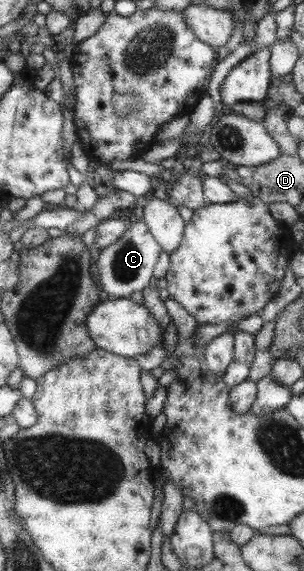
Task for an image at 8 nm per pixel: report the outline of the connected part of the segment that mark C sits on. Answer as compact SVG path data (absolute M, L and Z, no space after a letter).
M138 214L132 216L131 228L124 232L119 241L108 246L108 248L95 252L96 258L93 270L95 271L96 281L105 297L112 299L126 298L135 290L143 291L154 278L154 268L156 268L156 262L158 262L162 251L163 248L149 229L148 223L142 220Z

